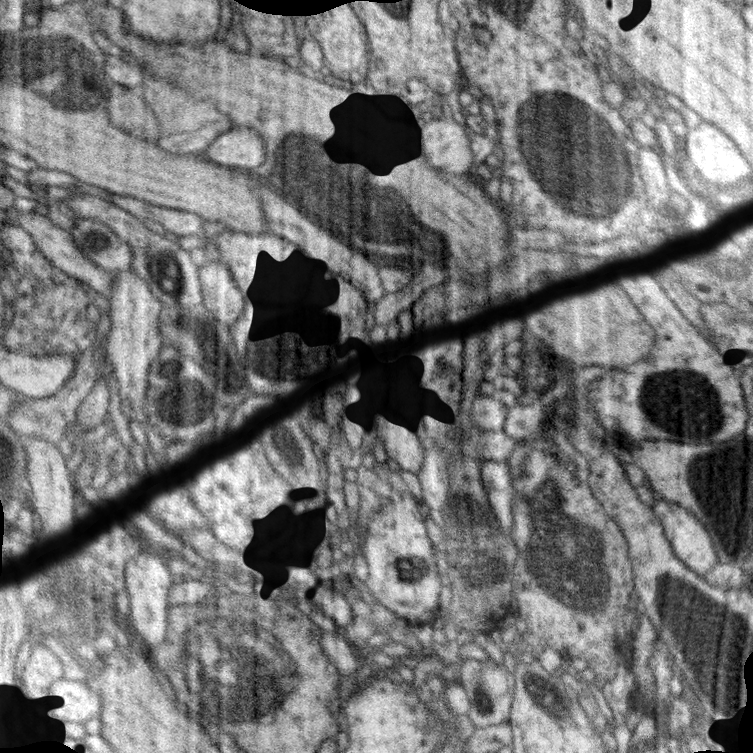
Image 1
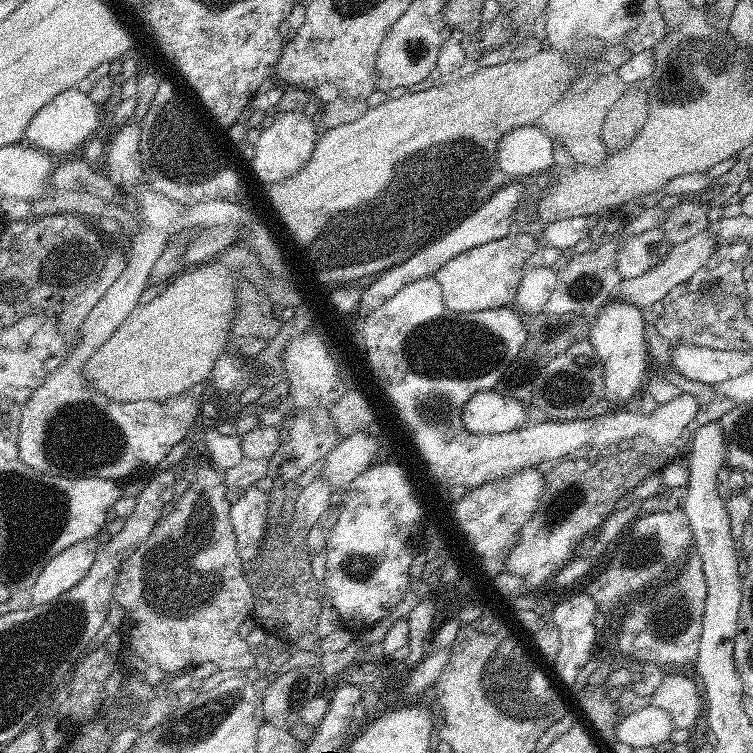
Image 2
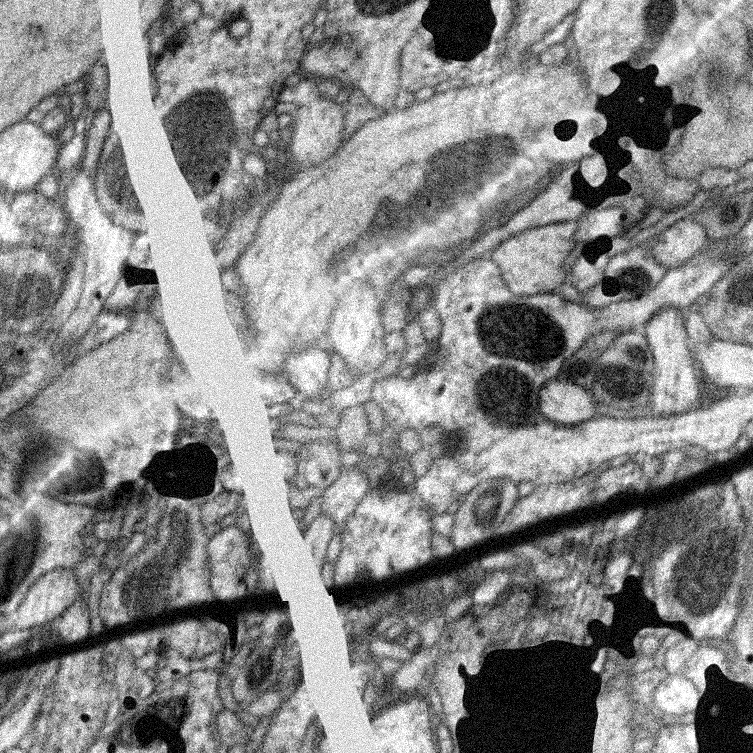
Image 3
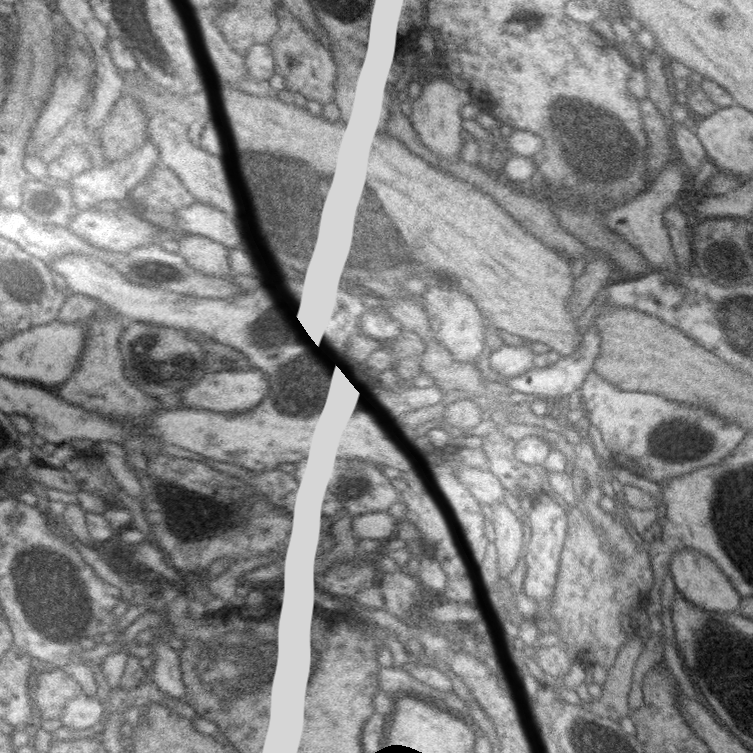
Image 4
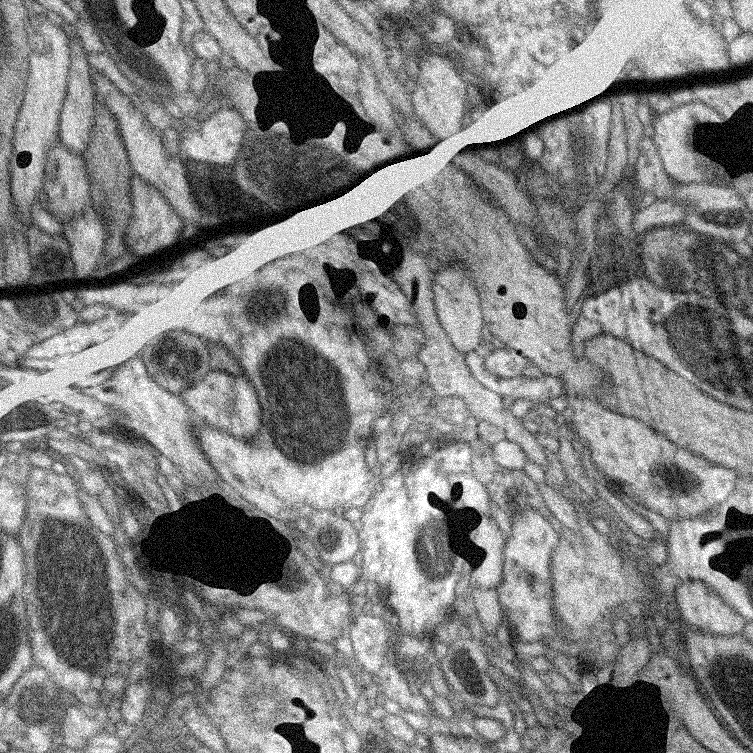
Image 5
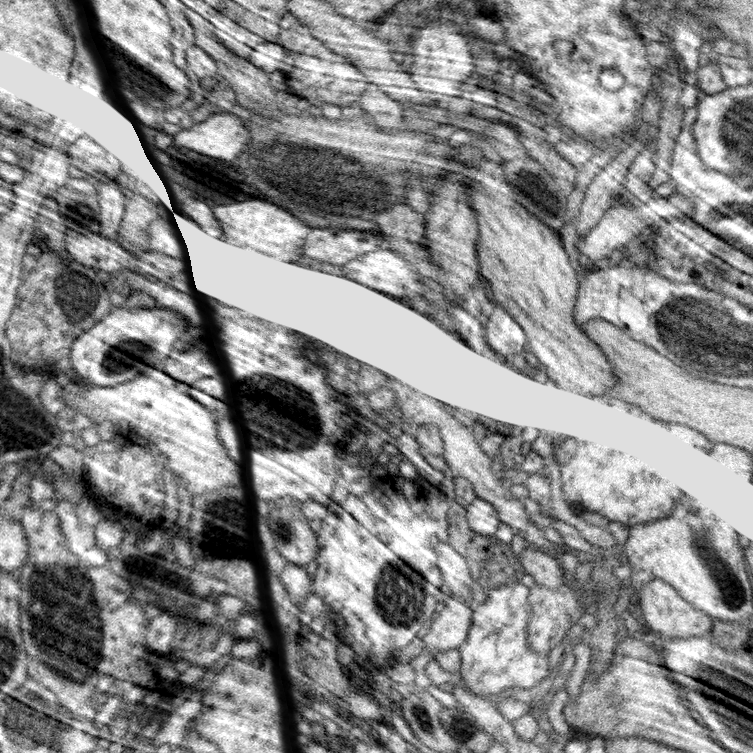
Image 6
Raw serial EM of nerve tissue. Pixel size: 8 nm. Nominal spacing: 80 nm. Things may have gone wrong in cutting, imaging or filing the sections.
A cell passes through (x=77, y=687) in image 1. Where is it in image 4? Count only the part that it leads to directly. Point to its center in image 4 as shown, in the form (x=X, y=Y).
(x=83, y=712)

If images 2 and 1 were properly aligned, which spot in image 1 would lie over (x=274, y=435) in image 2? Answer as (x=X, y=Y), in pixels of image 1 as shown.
(x=473, y=411)

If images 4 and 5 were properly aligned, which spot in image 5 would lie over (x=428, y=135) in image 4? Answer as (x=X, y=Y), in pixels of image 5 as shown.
(x=432, y=129)

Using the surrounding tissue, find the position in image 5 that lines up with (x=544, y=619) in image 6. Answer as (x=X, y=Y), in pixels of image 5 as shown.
(x=579, y=581)

